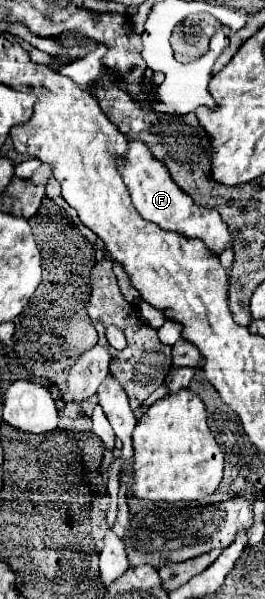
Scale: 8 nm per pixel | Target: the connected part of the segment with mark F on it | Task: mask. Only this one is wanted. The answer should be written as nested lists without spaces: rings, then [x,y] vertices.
[[[129,140],[129,152],[125,160],[119,158],[119,170],[123,174],[125,186],[129,188],[133,206],[137,212],[149,220],[155,222],[161,230],[181,234],[183,238],[199,238],[203,240],[205,248],[209,248],[215,256],[219,256],[225,248],[231,246],[231,232],[227,224],[221,220],[219,212],[215,208],[199,206],[193,202],[189,194],[185,194],[173,180],[167,170],[167,166],[159,160],[155,160],[149,152],[149,148],[143,142],[133,142]]]

